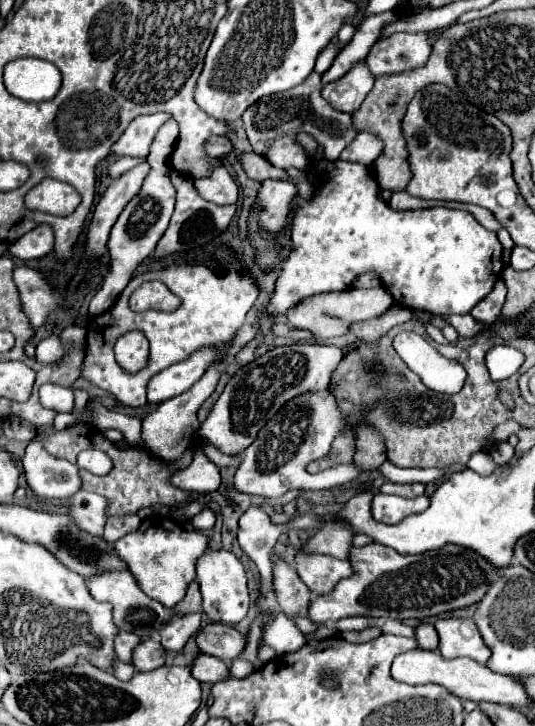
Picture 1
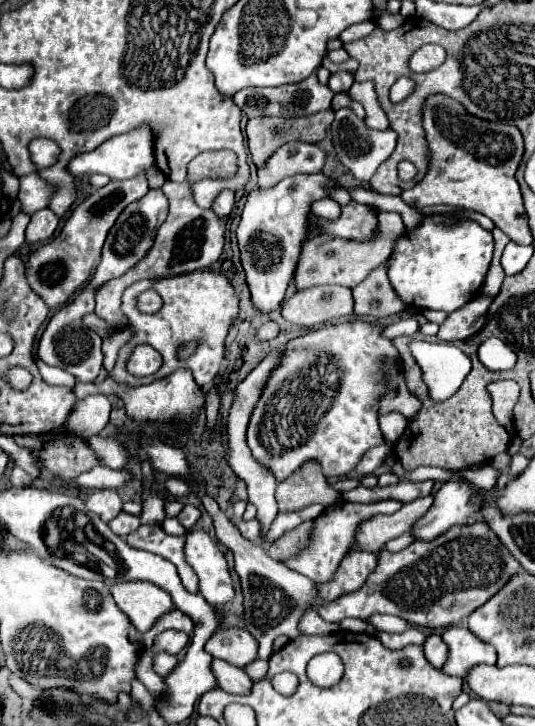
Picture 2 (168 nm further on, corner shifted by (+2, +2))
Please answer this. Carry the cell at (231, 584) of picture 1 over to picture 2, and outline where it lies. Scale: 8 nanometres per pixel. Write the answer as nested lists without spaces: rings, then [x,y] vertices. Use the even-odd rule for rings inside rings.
[[[204,529],[186,531],[184,557],[196,571],[200,579],[200,593],[210,605],[222,607],[234,597],[232,579],[228,573],[224,553],[220,551],[218,543],[208,537]]]

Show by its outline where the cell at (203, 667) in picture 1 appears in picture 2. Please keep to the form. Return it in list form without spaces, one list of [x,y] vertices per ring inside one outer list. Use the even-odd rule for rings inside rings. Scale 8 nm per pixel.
[[[214,659],[212,661],[212,671],[216,675],[216,681],[218,681],[220,689],[224,689],[228,693],[234,693],[234,695],[246,695],[246,693],[250,693],[252,679],[244,673],[244,669],[234,667],[234,665],[226,663],[226,661]]]

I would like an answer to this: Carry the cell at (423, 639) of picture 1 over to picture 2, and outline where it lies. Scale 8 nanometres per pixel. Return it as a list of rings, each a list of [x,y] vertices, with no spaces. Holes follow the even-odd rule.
[[[430,635],[424,643],[424,653],[426,653],[426,659],[432,667],[436,669],[442,669],[442,665],[446,663],[446,653],[448,653],[448,647],[446,643],[442,641],[440,635]]]

